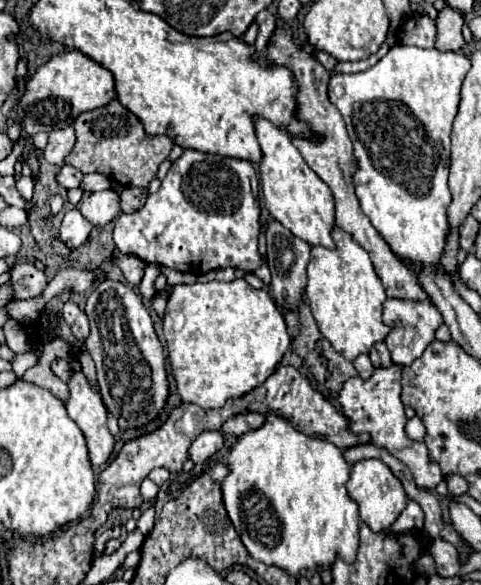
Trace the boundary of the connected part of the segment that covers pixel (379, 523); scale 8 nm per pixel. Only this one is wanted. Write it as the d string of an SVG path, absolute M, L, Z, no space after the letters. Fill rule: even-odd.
M376 458L356 462L352 466L350 480L348 480L346 488L348 488L350 496L360 506L362 522L366 522L372 532L382 532L382 530L390 528L394 524L394 520L400 516L400 512L404 510L406 502L408 502L408 496L402 488L402 482L392 474L392 470L382 460L376 460Z

